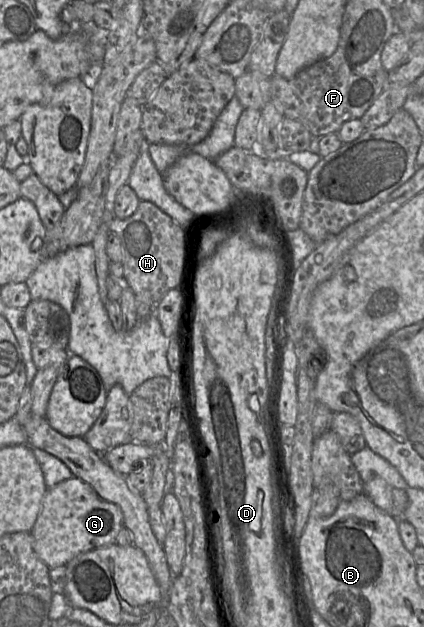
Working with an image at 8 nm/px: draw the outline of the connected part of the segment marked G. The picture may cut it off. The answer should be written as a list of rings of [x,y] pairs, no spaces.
[[[72,477],[47,488],[30,533],[38,558],[49,568],[54,568],[67,564],[82,553],[115,543],[122,527],[120,508],[101,499],[86,482]]]

